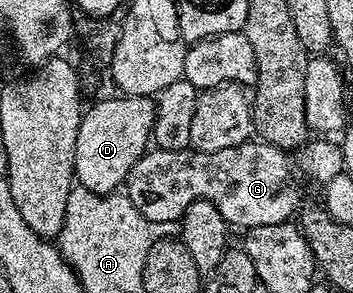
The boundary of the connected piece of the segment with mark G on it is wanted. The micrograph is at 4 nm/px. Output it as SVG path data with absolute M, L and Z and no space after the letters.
M247 140L240 146L223 148L213 154L193 148L186 150L152 148L130 168L126 181L126 195L145 218L156 222L180 222L190 204L203 201L214 204L214 208L222 212L222 216L232 228L236 226L251 228L262 224L287 222L297 213L296 205L300 202L300 190L296 187L296 178L292 175L292 162L288 158L291 158L289 151L271 146L263 140Z

